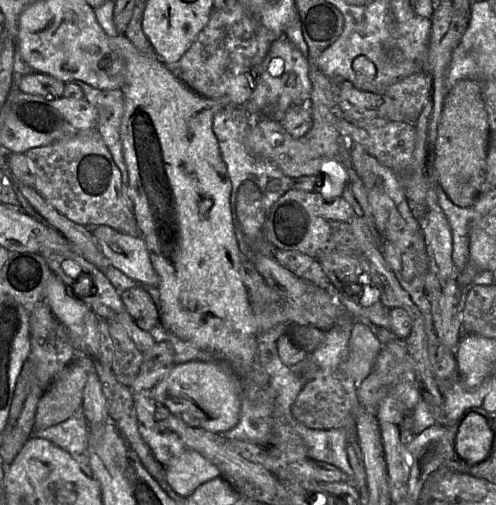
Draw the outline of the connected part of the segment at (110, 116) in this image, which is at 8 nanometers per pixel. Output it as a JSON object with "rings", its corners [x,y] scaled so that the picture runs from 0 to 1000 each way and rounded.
{"rings":[[[145,158],[169,182],[198,222],[194,253],[202,261],[232,325],[244,339],[248,360],[258,360],[258,335],[242,271],[242,250],[250,220],[250,184],[246,176],[210,178],[188,172],[163,158]]]}

